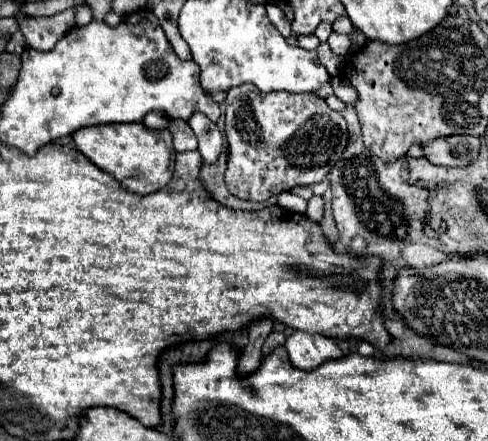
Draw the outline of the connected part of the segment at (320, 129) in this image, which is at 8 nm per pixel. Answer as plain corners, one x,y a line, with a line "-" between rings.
251,83
227,91
225,129
229,143
225,183
243,201
265,201
297,185
313,185
341,159
349,141
347,123
317,95
273,93
273,103
263,103
263,93

